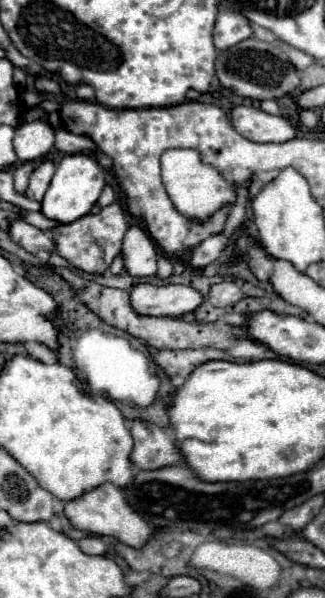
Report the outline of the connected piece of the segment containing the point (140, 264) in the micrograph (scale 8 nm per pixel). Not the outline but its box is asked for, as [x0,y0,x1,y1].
[120,227,158,277]

